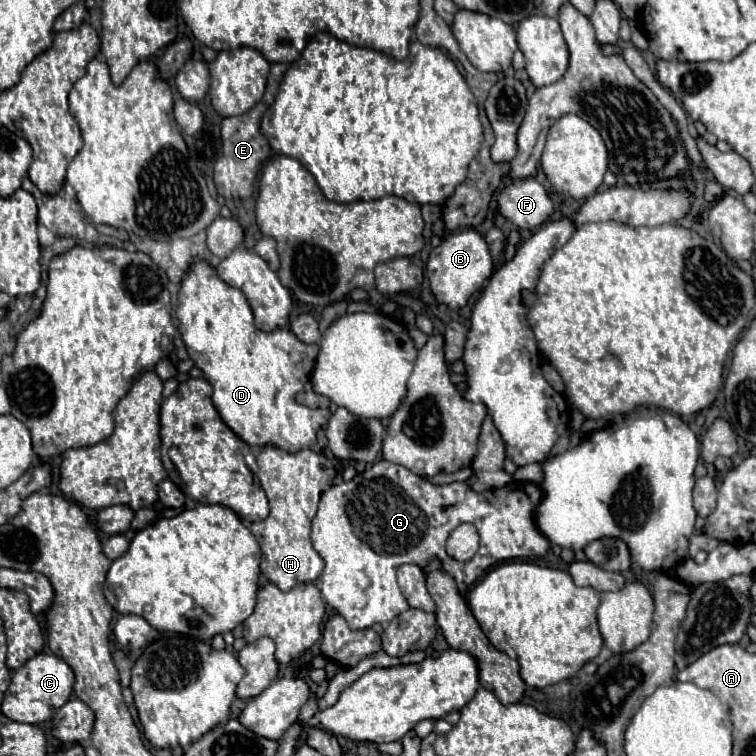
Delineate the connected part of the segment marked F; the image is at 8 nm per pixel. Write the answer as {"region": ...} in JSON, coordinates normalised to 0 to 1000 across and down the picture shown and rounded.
{"region":[[[704,234],[672,242],[659,255],[659,276],[688,303],[714,300],[733,282],[733,269],[722,250]]]}

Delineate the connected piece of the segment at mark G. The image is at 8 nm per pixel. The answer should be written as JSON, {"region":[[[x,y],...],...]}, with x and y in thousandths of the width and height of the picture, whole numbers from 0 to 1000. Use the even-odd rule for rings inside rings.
{"region":[[[505,607],[505,610],[495,612],[487,623],[474,626],[466,636],[458,636],[458,639],[452,639],[452,642],[439,642],[434,649],[426,652],[426,660],[423,660],[423,668],[421,668],[421,679],[418,679],[418,684],[413,687],[413,721],[415,721],[415,726],[421,729],[421,734],[423,734],[423,737],[429,739],[429,745],[431,745],[431,750],[429,750],[429,755],[426,755],[426,761],[423,761],[423,774],[421,774],[421,776],[426,776],[426,787],[429,787],[429,792],[431,792],[431,798],[434,798],[437,803],[442,803],[442,806],[458,819],[458,824],[460,824],[466,832],[484,832],[484,829],[492,829],[492,827],[497,827],[497,824],[511,827],[511,824],[519,821],[524,813],[540,808],[540,795],[532,790],[529,776],[526,776],[526,771],[524,771],[524,753],[526,753],[532,745],[550,745],[550,747],[556,747],[556,750],[561,753],[571,739],[579,739],[579,742],[585,745],[585,755],[590,755],[593,761],[598,761],[598,763],[603,766],[608,782],[616,782],[624,771],[635,769],[635,766],[643,761],[643,753],[648,753],[651,747],[656,747],[656,745],[661,745],[661,742],[669,742],[669,739],[706,739],[706,737],[717,737],[717,734],[725,729],[728,718],[725,718],[725,713],[712,702],[709,689],[706,689],[706,673],[712,671],[714,660],[717,660],[717,649],[714,649],[712,642],[706,642],[706,639],[693,639],[688,647],[680,644],[680,642],[653,647],[653,660],[651,660],[651,649],[638,649],[638,652],[632,652],[632,649],[627,649],[619,639],[574,642],[574,639],[558,634],[556,628],[545,626],[545,623],[537,620],[537,618]],[[608,692],[632,692],[632,705],[635,705],[635,726],[632,726],[630,737],[622,739],[622,742],[614,742],[614,745],[608,745],[608,742],[603,742],[603,739],[595,739],[595,737],[590,734],[590,729],[587,729],[587,726],[590,726],[590,713],[593,713],[593,708],[595,708]]]}

